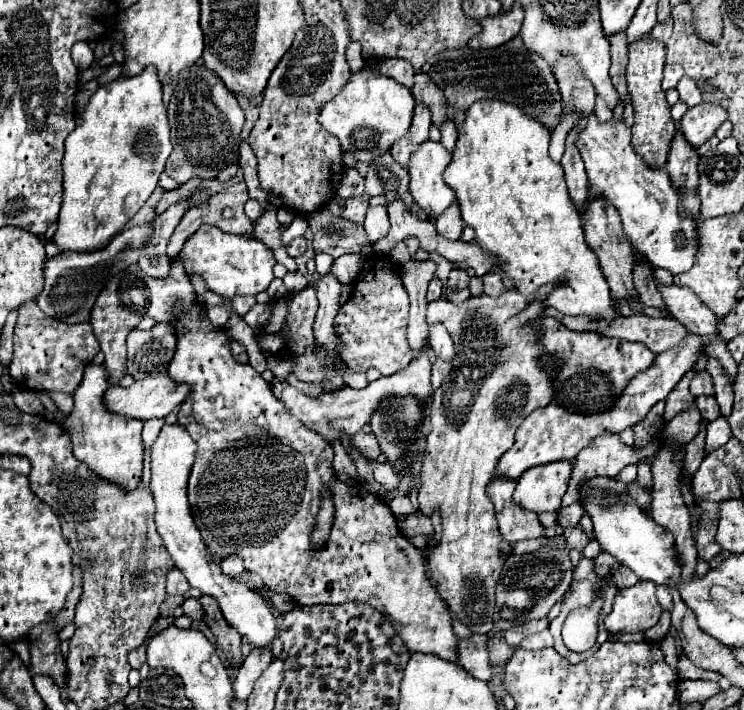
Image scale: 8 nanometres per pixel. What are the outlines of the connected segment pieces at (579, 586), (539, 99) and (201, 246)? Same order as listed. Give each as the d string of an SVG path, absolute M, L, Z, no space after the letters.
M582 557L578 567L574 569L574 583L572 583L572 593L564 597L564 603L562 603L562 611L556 619L552 619L550 623L550 633L554 637L554 649L564 653L566 647L562 643L562 637L560 637L560 629L564 625L564 619L568 617L568 613L576 607L588 607L596 601L598 593L596 593L596 583L604 583L602 579L598 579L592 571L592 561Z
M520 37L490 51L472 51L470 47L442 51L434 59L426 61L420 71L442 89L448 105L454 111L468 111L468 107L472 107L476 101L496 99L522 107L524 115L536 119L550 131L560 123L564 107L558 83L552 79L554 73L548 65L544 65L544 59L532 55L532 51L522 45Z
M200 225L198 231L186 239L174 261L184 265L184 273L188 277L198 275L204 279L208 291L214 291L224 299L234 299L236 295L256 295L268 289L270 281L274 279L272 267L276 265L274 251L266 243L250 235L224 233L212 225Z

